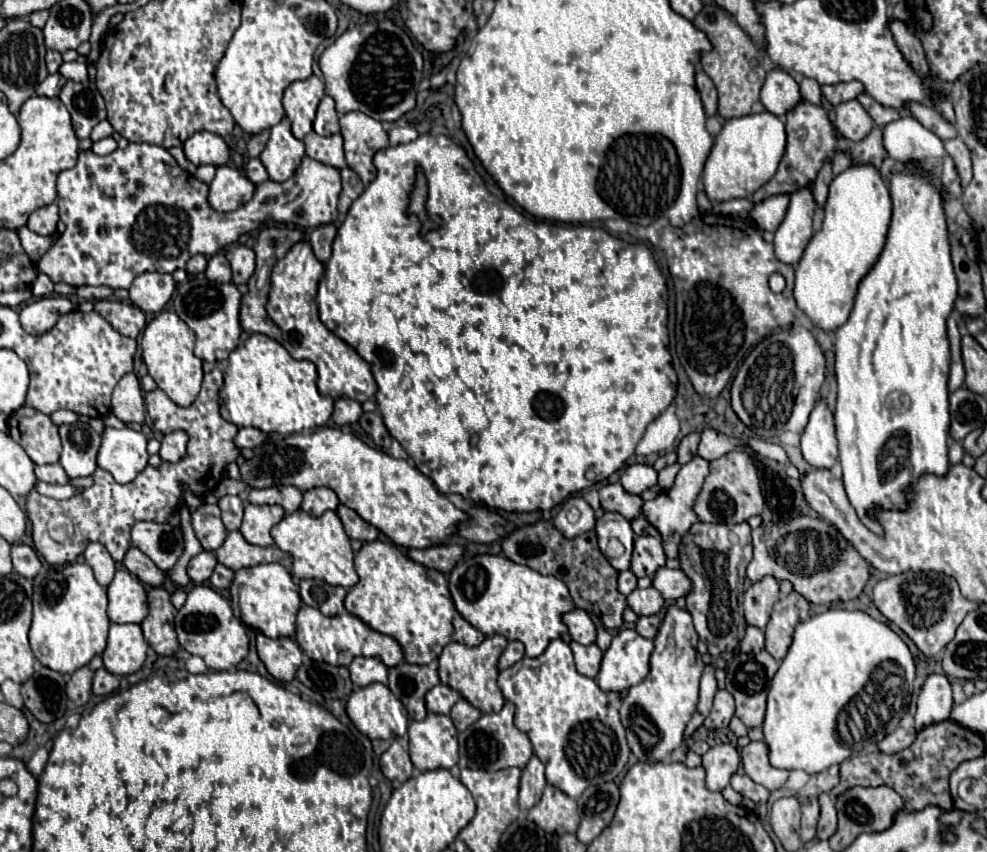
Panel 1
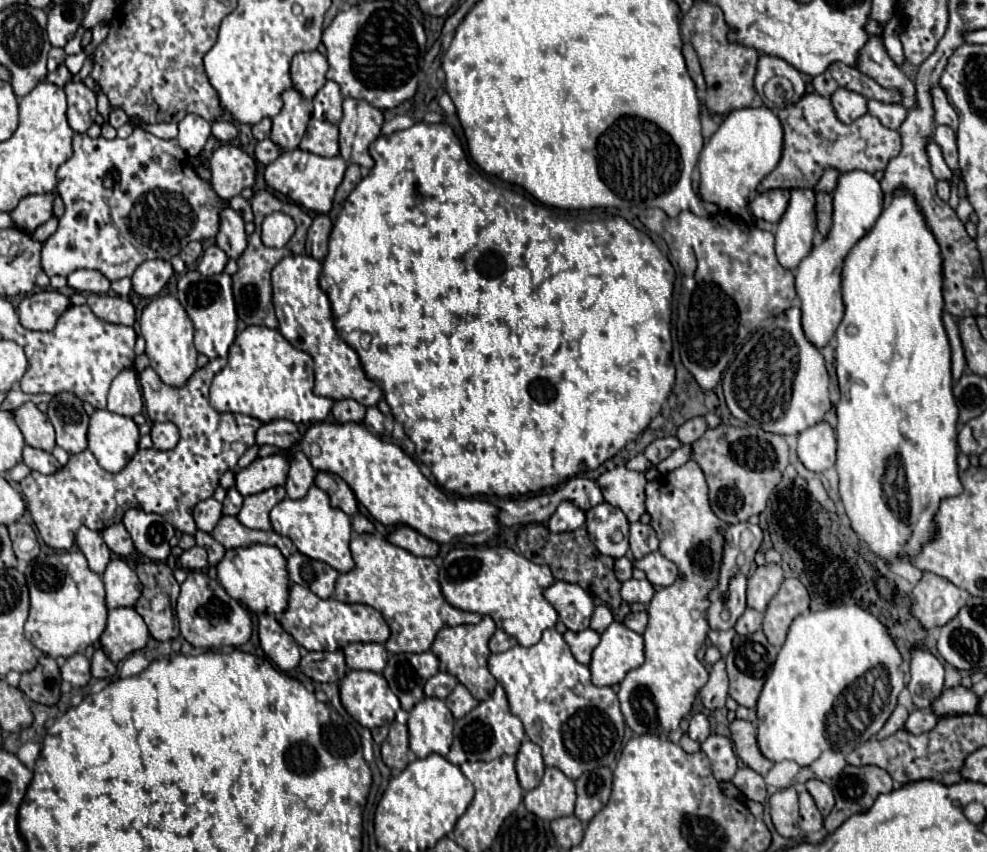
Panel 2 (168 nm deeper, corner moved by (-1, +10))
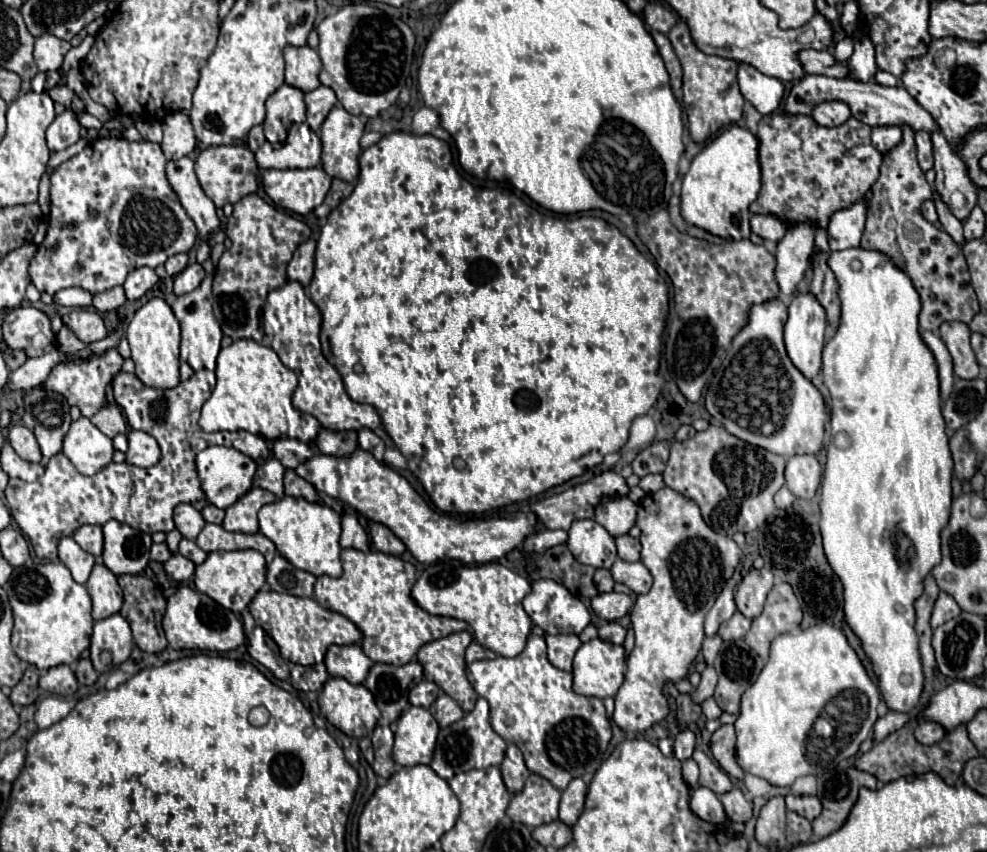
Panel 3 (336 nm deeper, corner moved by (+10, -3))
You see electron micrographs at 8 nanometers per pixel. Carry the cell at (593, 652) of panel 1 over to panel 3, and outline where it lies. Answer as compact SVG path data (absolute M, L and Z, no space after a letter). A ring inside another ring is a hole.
M559 634L559 636L545 636L545 642L549 662L565 672L571 672L573 656L581 646L581 640L575 634Z

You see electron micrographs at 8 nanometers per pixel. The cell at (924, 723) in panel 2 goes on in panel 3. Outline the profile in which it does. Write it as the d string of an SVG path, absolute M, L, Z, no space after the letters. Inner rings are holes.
M923 720L915 730L915 738L921 744L935 744L943 740L943 736L945 736L945 728L933 720Z

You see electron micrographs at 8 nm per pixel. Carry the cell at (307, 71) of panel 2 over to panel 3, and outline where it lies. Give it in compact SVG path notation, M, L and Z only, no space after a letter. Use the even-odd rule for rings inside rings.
M285 46L285 82L309 92L317 88L319 72L321 72L321 58L311 46Z

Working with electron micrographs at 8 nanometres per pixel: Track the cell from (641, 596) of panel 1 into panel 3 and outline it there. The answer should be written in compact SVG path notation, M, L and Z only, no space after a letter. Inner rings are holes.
M607 592L607 594L597 594L591 598L591 608L601 620L619 620L627 616L633 608L633 602L627 594L619 592Z

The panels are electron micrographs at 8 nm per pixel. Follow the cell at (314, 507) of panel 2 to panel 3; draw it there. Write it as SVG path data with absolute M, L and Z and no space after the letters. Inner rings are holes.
M283 496L259 510L259 530L277 546L277 550L299 570L313 576L341 576L341 516L319 502Z

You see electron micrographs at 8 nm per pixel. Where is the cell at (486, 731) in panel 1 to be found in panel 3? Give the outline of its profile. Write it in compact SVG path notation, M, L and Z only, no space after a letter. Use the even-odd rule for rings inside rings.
M477 698L477 704L471 712L467 712L453 726L441 728L437 736L437 750L433 754L433 762L429 764L441 778L449 780L455 774L473 770L473 768L489 768L499 766L507 750L507 742L491 728L489 722L489 704L485 698Z

